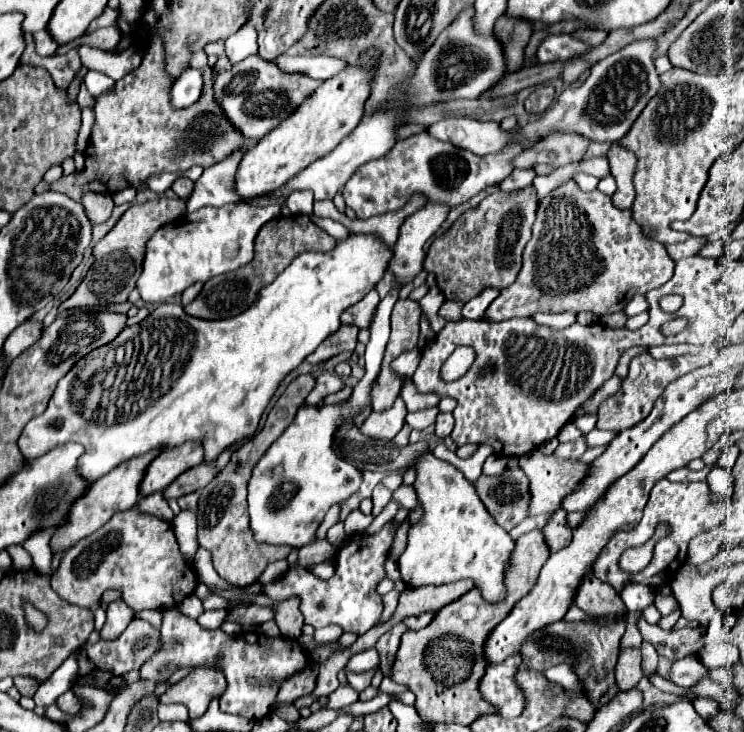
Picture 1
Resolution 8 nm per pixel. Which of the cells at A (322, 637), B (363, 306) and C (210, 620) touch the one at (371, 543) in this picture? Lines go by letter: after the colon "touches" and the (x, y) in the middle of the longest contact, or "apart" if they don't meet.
A: touches (331, 625)
B: apart
C: apart

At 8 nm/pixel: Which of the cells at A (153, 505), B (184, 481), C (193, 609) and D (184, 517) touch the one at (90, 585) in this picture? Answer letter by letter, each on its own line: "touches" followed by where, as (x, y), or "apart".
A: touches (152, 514)
B: apart
C: touches (184, 599)
D: touches (178, 543)

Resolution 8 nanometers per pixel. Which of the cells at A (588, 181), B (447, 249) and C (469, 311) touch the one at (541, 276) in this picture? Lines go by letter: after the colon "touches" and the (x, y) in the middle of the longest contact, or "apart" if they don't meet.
A: touches (581, 189)
B: touches (524, 248)
C: touches (490, 304)

